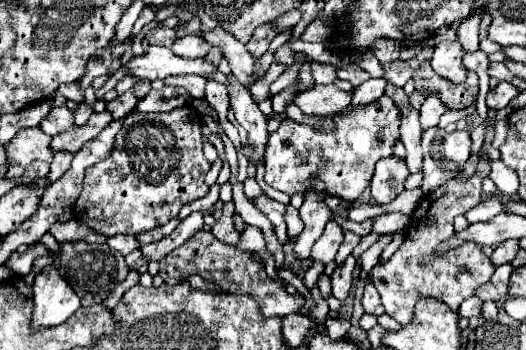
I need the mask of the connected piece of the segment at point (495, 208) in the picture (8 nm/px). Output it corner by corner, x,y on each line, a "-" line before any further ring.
495,195
491,199
483,199
477,207
473,207
465,217
469,223
475,223
475,221
489,221
493,215
501,213
503,211
503,205
501,205
501,199

